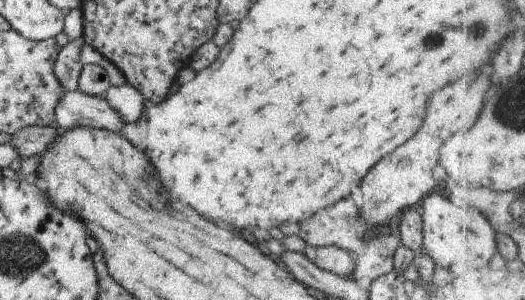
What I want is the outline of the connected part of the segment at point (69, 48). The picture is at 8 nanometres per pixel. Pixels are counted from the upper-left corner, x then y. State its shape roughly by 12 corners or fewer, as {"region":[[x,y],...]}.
{"region":[[82,37],[60,48],[52,71],[63,91],[77,90]]}

